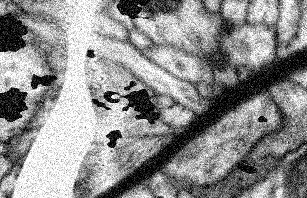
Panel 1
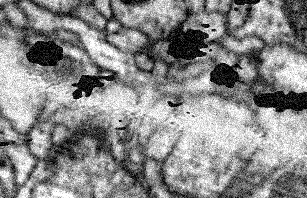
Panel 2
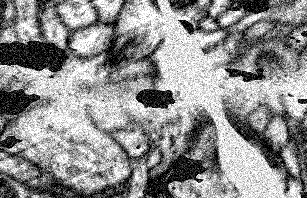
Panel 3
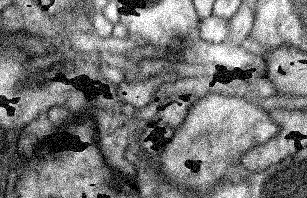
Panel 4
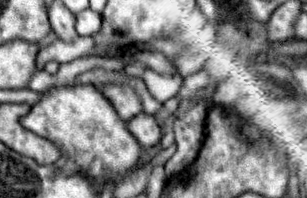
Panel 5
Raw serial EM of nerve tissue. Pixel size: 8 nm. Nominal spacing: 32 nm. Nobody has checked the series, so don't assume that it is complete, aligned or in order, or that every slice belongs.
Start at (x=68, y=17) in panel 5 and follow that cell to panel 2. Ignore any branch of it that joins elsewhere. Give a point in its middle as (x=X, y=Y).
(x=237, y=16)

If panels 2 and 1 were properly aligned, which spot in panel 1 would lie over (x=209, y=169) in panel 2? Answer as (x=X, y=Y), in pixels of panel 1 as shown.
(x=215, y=151)

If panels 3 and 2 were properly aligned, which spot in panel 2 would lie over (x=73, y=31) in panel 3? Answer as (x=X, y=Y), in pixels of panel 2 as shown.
(x=221, y=17)

